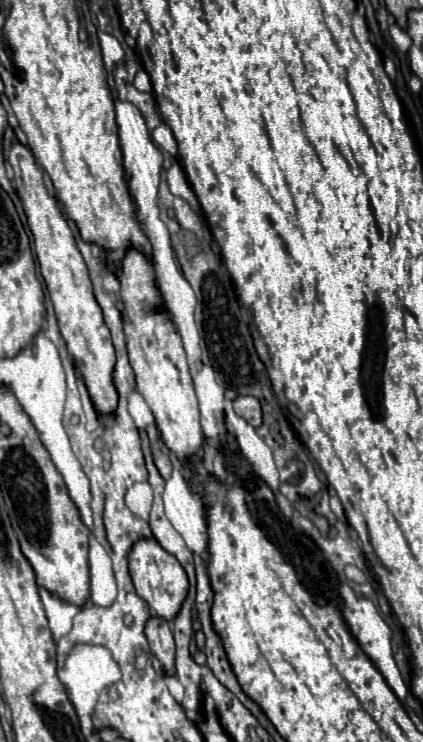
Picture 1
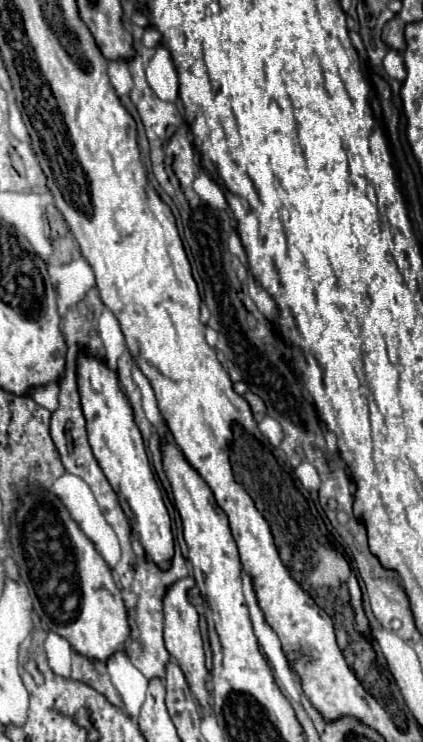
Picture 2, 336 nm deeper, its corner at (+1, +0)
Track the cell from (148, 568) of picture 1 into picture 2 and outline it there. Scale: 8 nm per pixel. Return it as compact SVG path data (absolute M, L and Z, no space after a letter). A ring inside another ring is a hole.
M181 578L173 582L165 594L163 594L163 616L165 616L165 646L169 654L177 660L179 668L183 670L187 684L191 686L191 692L195 694L197 702L203 706L203 710L209 710L209 688L205 684L207 680L207 668L205 668L205 654L203 654L203 642L199 634L199 616L193 604L187 598L187 592L195 586L193 578Z

